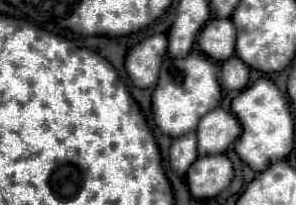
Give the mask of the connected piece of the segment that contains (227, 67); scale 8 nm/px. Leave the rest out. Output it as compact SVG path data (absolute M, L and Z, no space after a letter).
M231 57L227 61L223 61L221 67L221 85L229 91L233 89L243 89L249 81L249 67L239 59L239 57Z

